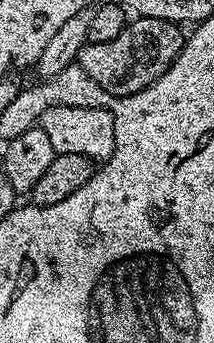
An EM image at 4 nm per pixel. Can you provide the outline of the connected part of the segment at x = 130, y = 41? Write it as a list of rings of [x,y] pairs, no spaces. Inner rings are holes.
[[[143,17],[133,18],[114,37],[114,41],[102,41],[101,43],[87,42],[80,51],[78,62],[94,80],[98,81],[102,88],[114,95],[133,95],[142,89],[146,89],[178,57],[178,53],[184,48],[186,38],[185,32],[177,24],[165,19],[145,19]]]

